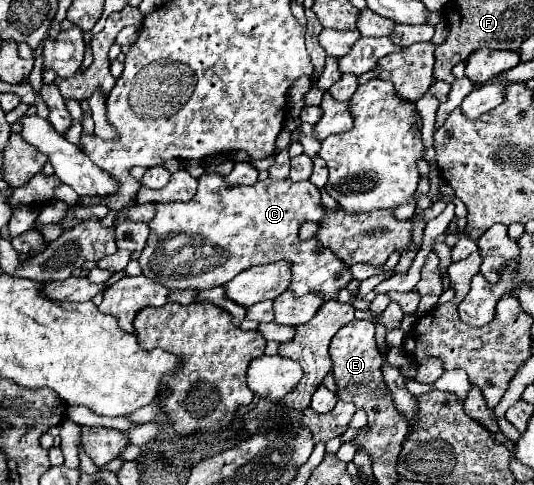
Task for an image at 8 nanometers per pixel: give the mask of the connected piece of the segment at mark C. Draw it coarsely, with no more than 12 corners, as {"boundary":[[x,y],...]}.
{"boundary":[[201,175],[155,203],[139,257],[167,289],[291,263],[293,295],[335,299],[353,273],[303,221],[311,181],[225,187]]}

